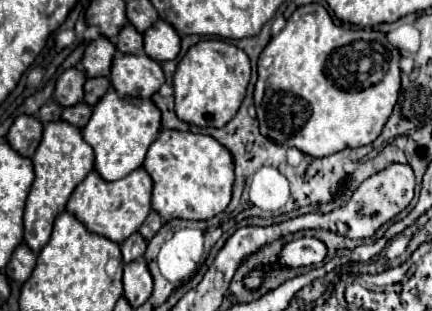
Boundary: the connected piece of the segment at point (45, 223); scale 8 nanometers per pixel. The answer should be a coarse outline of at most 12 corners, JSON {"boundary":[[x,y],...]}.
{"boundary":[[47,123],[33,155],[25,243],[47,245],[53,221],[93,171],[79,127]]}

